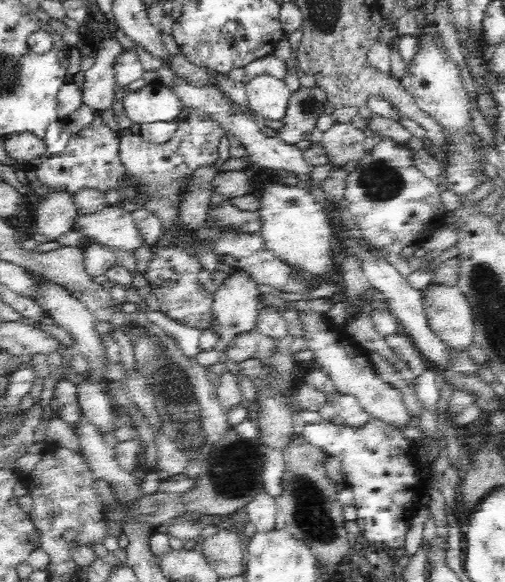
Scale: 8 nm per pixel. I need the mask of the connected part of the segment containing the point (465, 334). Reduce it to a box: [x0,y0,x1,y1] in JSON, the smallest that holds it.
[422,284,476,352]

